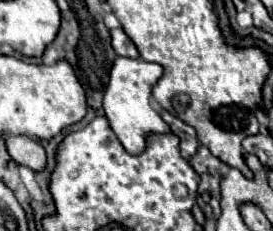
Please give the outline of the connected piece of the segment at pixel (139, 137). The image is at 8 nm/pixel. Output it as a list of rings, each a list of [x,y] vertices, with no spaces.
[[[117,57],[111,67],[111,79],[105,89],[103,109],[105,109],[105,117],[109,119],[109,125],[115,131],[117,139],[131,155],[139,155],[145,151],[149,135],[171,133],[169,125],[163,121],[159,111],[155,111],[151,105],[151,91],[161,75],[163,75],[163,67],[159,63],[149,63],[143,59]]]

